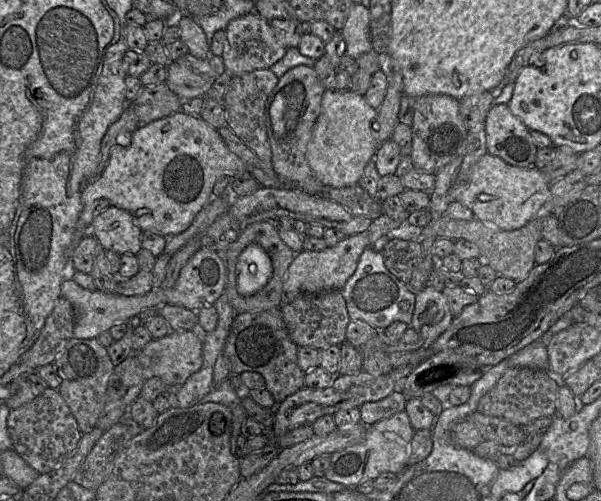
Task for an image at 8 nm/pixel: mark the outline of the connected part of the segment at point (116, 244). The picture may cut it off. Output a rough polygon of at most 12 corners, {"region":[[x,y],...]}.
{"region":[[113,205],[89,229],[119,256],[141,250],[142,232],[129,212]]}

